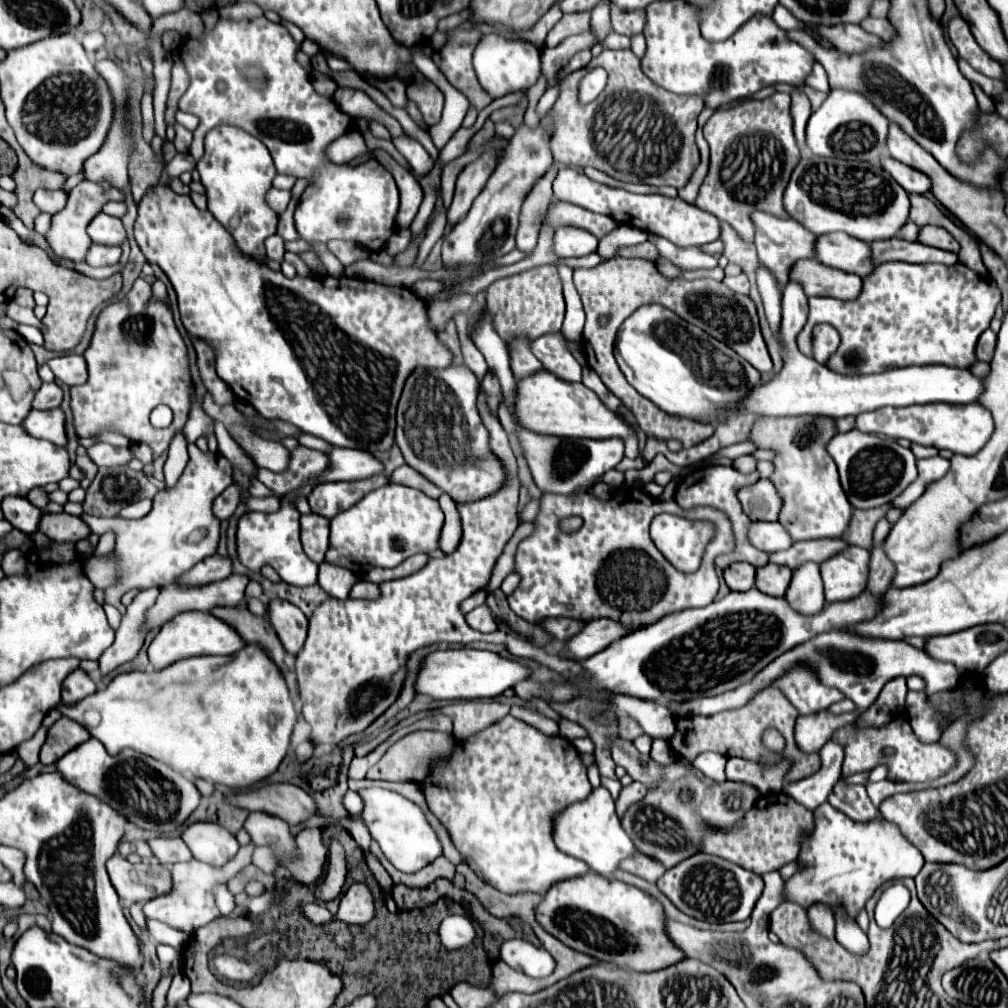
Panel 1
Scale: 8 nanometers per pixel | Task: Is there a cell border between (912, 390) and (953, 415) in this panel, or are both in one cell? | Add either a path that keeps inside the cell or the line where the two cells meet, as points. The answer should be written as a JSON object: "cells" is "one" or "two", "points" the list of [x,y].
{"cells":"two","points":[[856,417],[859,414],[863,414],[863,412],[879,410],[879,408],[884,407],[907,407],[932,403],[965,405],[978,402]]}

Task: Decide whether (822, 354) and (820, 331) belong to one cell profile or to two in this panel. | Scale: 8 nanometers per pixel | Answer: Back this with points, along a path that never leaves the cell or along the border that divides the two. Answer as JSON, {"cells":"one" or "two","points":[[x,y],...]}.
{"cells":"one","points":[[820,343]]}

